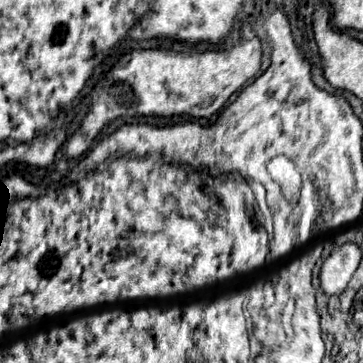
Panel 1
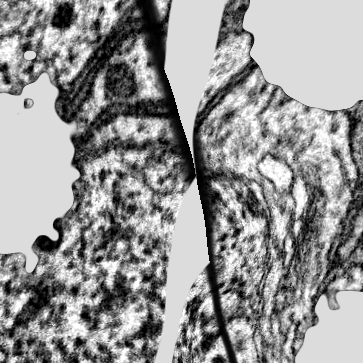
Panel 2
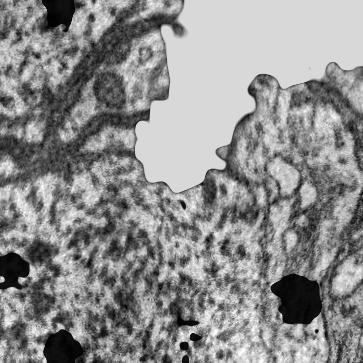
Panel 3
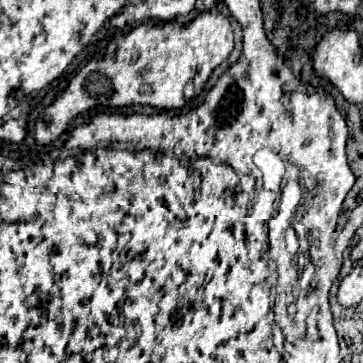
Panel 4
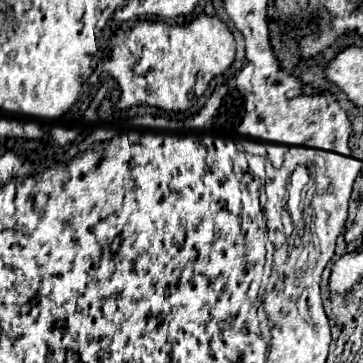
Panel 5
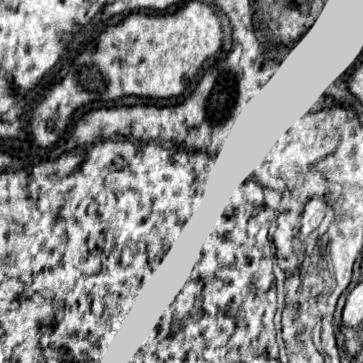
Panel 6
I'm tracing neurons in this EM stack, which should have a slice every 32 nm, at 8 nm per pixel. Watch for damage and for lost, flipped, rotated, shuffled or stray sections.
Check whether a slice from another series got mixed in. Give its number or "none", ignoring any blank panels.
none

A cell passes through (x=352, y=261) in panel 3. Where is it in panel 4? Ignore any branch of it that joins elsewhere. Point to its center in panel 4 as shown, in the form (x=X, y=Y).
(x=356, y=286)

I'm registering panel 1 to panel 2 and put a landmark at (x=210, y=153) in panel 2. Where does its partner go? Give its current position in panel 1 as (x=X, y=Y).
(x=223, y=147)

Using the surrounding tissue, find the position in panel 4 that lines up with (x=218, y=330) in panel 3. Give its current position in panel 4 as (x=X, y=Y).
(x=225, y=335)

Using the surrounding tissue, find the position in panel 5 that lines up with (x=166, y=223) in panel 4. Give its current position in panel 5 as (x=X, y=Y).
(x=161, y=191)

